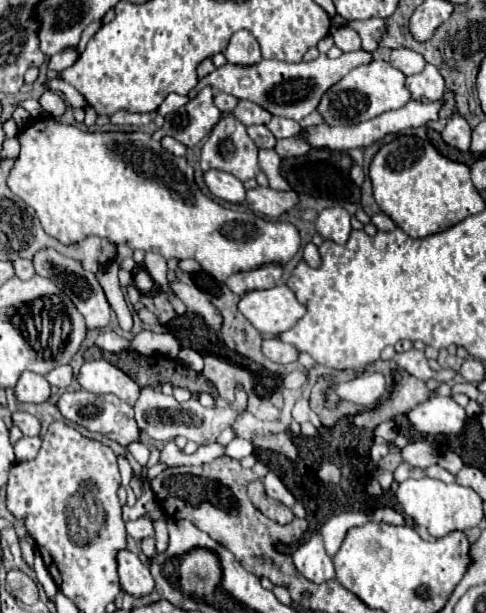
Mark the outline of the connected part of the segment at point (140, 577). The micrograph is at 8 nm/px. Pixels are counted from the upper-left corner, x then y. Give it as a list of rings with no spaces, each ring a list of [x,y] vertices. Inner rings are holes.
[[[121,551],[117,557],[121,589],[133,597],[145,597],[153,591],[155,583],[149,573],[149,567],[131,551]]]

